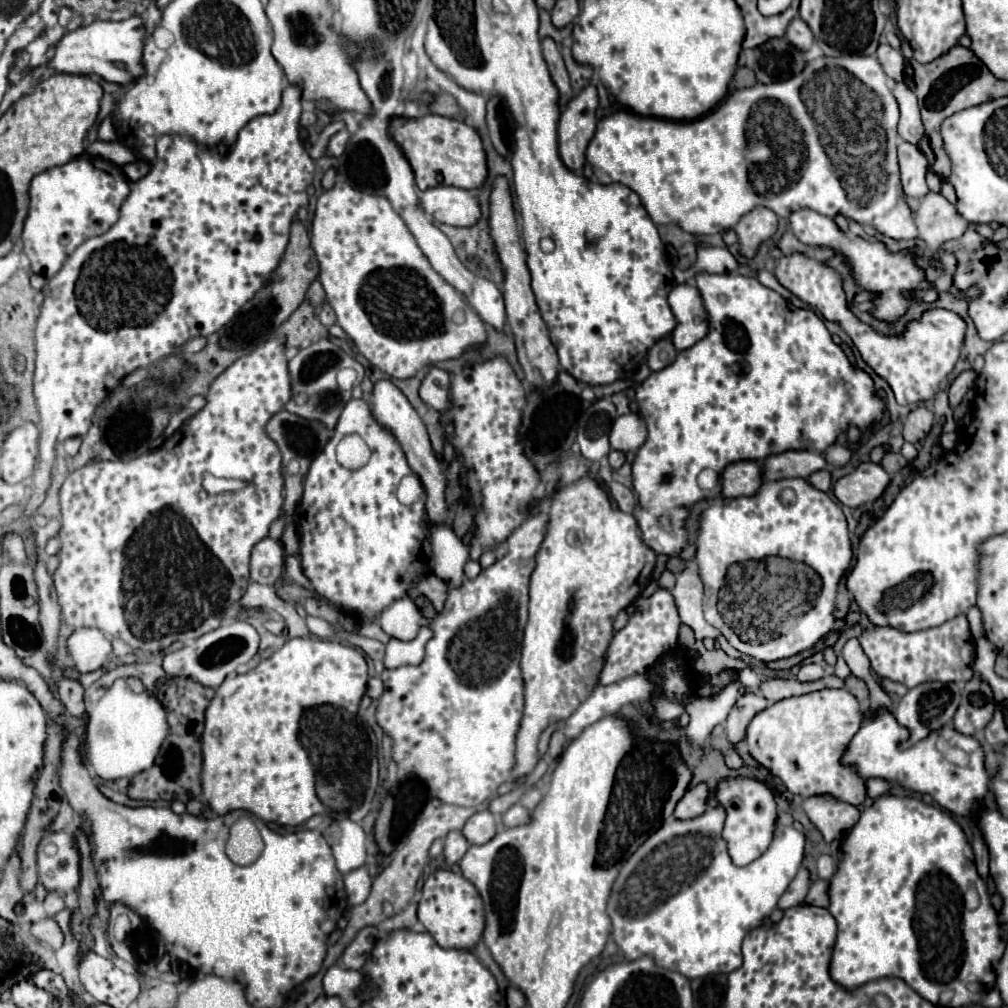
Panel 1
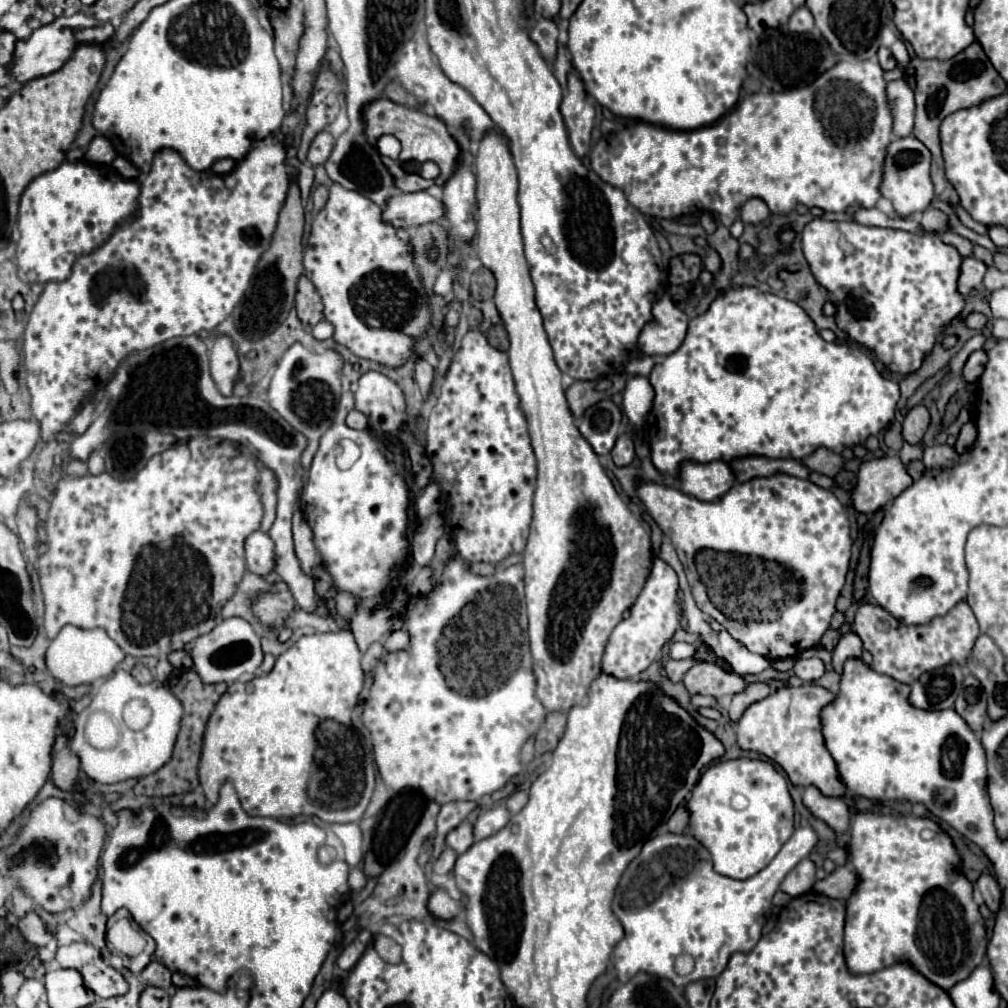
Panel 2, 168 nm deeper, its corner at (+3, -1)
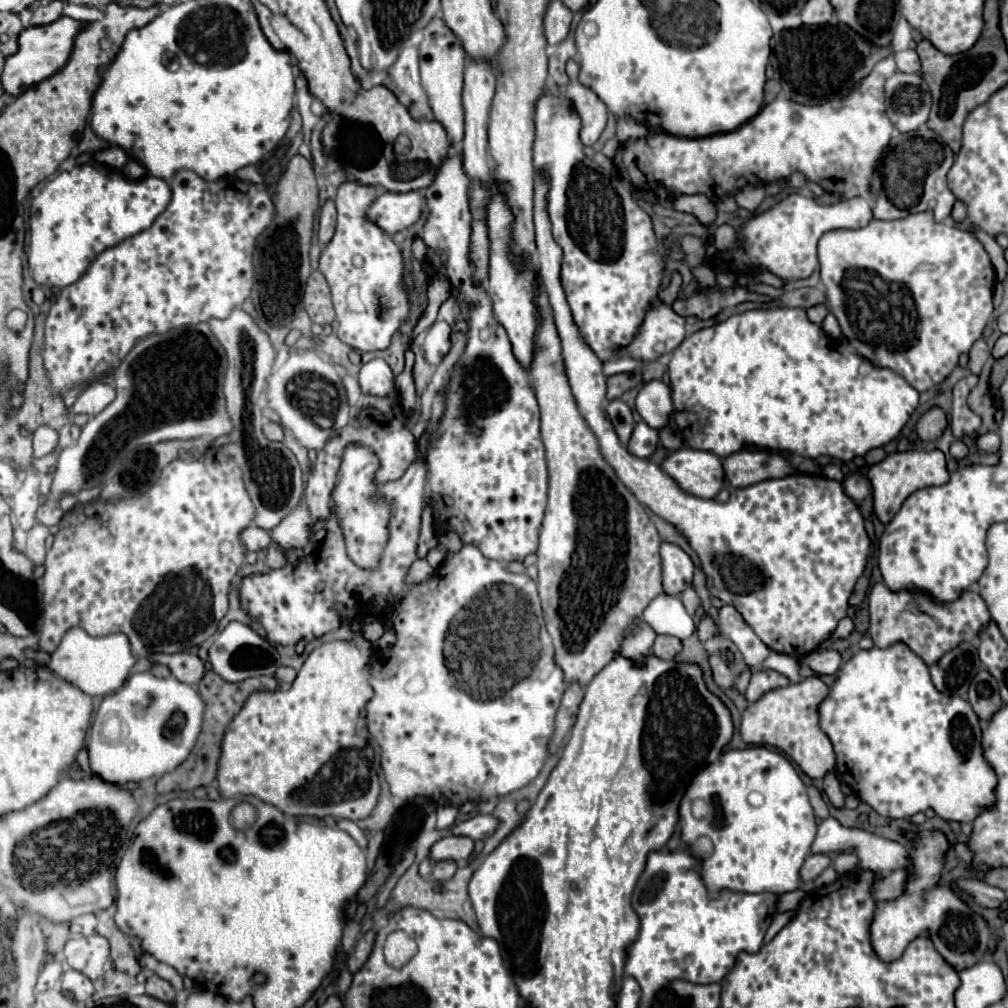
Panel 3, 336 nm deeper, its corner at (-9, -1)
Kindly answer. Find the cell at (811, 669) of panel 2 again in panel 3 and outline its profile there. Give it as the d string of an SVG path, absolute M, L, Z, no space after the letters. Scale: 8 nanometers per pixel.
M827 649L827 651L815 651L807 657L803 657L803 663L809 665L817 675L833 675L837 673L839 665L841 665L841 655L835 649Z

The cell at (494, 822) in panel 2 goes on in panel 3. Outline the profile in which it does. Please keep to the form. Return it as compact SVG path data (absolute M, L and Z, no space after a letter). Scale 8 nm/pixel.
M473 815L473 817L453 825L449 829L449 833L451 835L463 835L463 837L469 837L473 841L485 841L487 837L493 835L497 825L499 825L499 821L493 815Z

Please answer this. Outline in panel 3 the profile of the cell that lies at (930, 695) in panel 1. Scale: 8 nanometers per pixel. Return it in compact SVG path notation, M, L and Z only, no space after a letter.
M965 641L959 643L955 649L947 651L935 665L931 665L931 679L939 691L967 699L967 689L973 673L981 669L983 663L979 661L977 645Z

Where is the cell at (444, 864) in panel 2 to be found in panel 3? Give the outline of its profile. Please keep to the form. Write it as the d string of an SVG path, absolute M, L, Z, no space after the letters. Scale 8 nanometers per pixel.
M439 861L433 865L433 879L435 881L449 881L457 871L457 863L455 861Z

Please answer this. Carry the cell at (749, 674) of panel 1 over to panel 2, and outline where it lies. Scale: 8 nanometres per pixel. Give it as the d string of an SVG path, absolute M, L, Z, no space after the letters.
M725 629L719 633L719 641L721 641L723 659L733 667L733 671L737 675L741 675L741 677L757 675L757 673L761 673L763 669L769 667L767 657L759 657L757 653L743 649L743 645L739 645L739 641L735 641Z

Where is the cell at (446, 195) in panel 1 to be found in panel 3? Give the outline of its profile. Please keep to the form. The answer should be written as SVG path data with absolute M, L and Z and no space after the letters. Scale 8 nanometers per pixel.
M383 193L367 209L367 219L387 235L411 227L421 213L423 199L415 193Z

